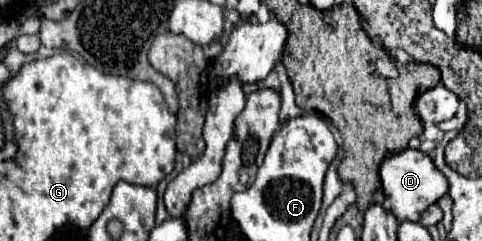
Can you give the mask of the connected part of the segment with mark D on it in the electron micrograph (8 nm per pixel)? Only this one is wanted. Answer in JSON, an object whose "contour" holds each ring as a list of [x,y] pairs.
{"contour":[[[412,148],[390,154],[380,164],[380,180],[382,180],[382,188],[384,188],[384,204],[382,206],[394,210],[398,222],[404,222],[404,220],[416,222],[430,204],[438,202],[438,198],[442,198],[448,192],[448,182],[438,172],[438,168],[430,160],[430,156],[426,156],[420,150],[412,150]]]}

